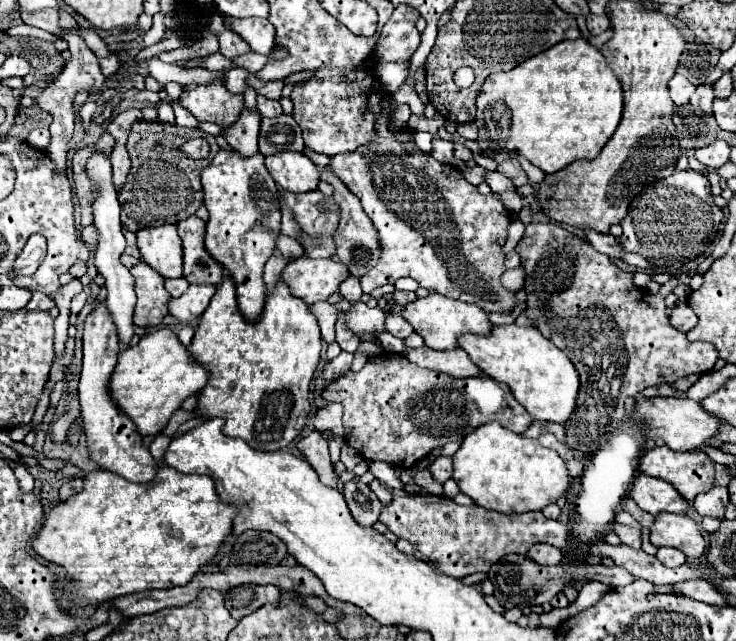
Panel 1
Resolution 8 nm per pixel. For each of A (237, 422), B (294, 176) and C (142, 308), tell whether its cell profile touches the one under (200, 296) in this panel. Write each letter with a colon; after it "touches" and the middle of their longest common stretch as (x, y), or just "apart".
A: touches (208, 305)
B: apart
C: touches (167, 304)

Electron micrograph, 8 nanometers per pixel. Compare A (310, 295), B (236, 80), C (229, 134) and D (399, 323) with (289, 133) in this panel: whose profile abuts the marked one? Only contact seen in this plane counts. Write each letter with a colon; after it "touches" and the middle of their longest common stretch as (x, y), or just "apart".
A: apart
B: apart
C: touches (258, 133)
D: apart

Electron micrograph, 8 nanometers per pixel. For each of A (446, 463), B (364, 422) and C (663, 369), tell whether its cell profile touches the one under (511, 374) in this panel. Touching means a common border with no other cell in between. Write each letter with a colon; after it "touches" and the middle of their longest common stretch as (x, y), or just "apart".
A: apart
B: touches (511, 392)
C: touches (572, 363)

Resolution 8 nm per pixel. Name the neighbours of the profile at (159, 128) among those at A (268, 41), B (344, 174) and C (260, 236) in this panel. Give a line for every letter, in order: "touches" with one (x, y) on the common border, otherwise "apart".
A: apart
B: apart
C: touches (201, 183)

